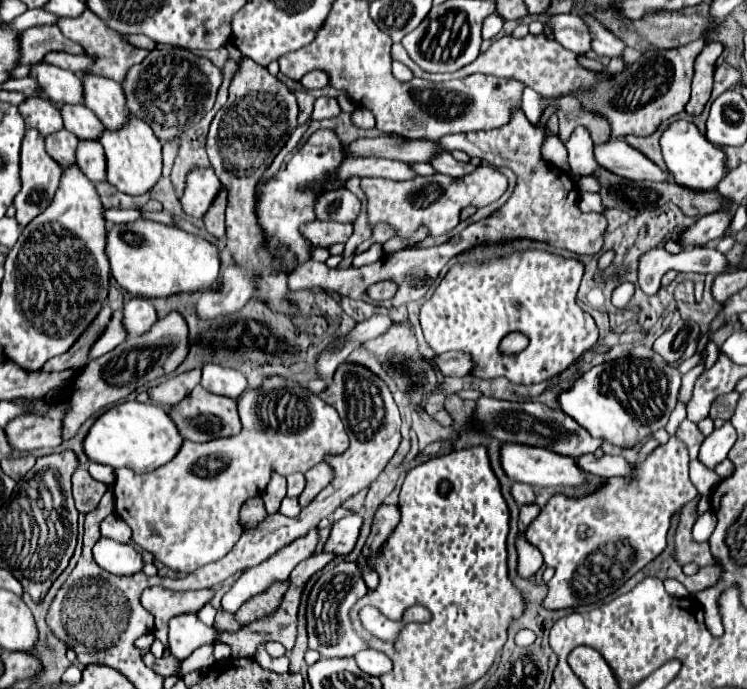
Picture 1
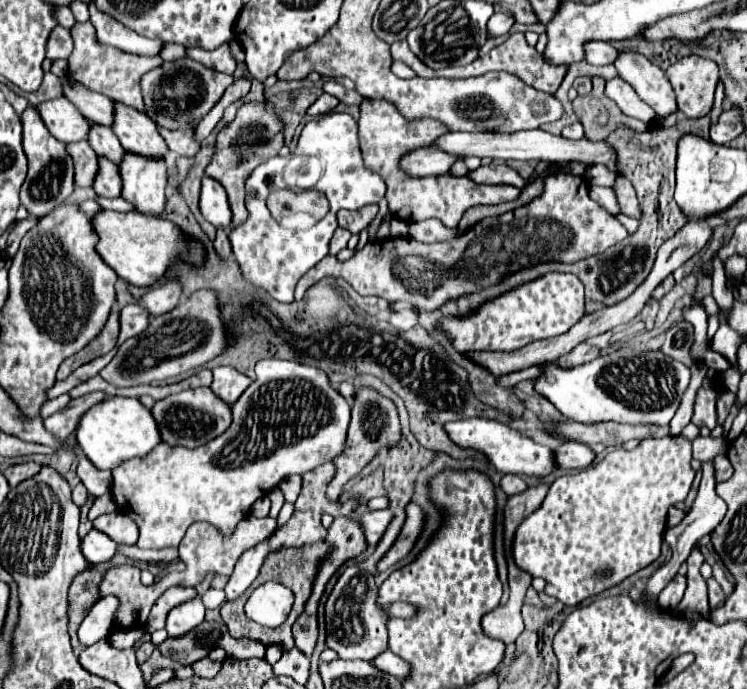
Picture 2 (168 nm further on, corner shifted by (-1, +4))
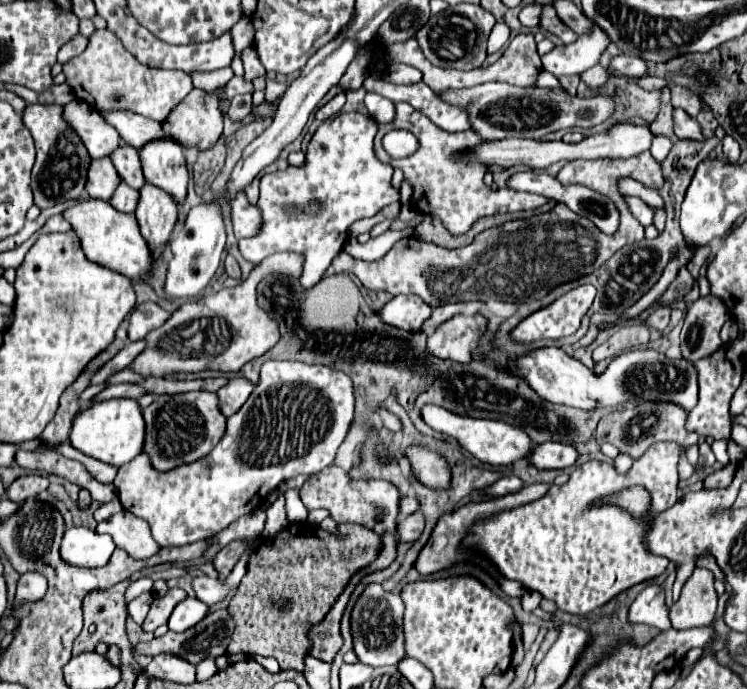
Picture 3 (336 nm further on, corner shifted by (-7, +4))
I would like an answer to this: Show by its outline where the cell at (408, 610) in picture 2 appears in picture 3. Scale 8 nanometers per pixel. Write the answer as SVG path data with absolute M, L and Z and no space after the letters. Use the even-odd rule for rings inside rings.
M382 585L366 587L362 597L356 601L350 619L354 635L354 651L362 663L372 667L398 665L406 657L402 615L404 615L404 603L398 593L388 593L382 589Z

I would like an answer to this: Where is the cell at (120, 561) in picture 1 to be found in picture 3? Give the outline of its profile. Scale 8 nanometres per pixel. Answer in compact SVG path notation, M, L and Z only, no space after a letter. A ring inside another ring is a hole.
M70 527L60 543L60 557L74 567L102 567L114 551L108 535L98 535L88 527Z

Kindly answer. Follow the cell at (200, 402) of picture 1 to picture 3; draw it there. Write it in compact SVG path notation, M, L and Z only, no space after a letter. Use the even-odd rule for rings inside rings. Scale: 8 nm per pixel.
M192 391L180 395L156 395L142 411L146 421L144 449L156 471L172 471L184 463L198 461L222 439L226 419L218 409L218 397L208 391Z

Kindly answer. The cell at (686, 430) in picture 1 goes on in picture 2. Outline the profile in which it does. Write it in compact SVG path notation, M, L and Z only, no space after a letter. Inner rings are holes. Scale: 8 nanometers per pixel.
M698 435L692 441L692 457L698 459L698 461L706 461L706 459L712 459L712 457L716 457L720 453L726 453L726 449L728 449L728 443L724 439Z

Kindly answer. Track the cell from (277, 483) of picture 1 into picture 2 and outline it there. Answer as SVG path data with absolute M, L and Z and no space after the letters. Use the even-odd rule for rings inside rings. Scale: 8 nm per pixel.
M276 487L270 495L270 501L272 501L272 509L270 509L270 515L272 517L276 517L278 513L280 513L280 509L282 509L282 505L284 505L284 495L282 495L282 491L280 491L280 487Z

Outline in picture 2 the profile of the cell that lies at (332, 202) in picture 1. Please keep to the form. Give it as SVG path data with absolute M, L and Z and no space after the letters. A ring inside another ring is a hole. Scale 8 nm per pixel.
M364 205L362 209L356 209L356 211L340 209L338 211L338 225L346 227L348 231L352 231L356 235L368 227L368 223L374 219L376 211L378 211L378 205Z

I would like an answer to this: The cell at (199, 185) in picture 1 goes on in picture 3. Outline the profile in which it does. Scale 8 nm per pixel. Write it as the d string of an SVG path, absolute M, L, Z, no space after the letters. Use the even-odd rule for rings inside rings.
M240 193L230 205L232 205L232 223L236 239L254 237L256 233L260 233L260 225L264 225L260 209L256 205L250 205L246 195Z

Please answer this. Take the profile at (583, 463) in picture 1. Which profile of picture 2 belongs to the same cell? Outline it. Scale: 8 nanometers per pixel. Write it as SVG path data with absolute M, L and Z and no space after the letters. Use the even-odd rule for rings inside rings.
M566 441L554 451L554 459L564 469L586 469L592 465L596 455L588 445L582 445L576 441Z

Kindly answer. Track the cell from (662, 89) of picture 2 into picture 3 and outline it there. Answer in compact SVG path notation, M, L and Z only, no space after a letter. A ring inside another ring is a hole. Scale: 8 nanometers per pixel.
M674 111L674 133L680 139L690 139L690 141L704 141L704 133L702 127L696 119L692 119L688 113L684 111Z

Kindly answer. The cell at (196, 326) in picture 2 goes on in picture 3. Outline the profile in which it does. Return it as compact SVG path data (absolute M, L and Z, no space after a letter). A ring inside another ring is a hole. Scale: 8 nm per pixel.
M276 253L272 257L266 257L262 263L258 263L254 267L254 271L250 273L250 277L244 279L242 283L238 283L236 287L222 289L218 293L208 293L206 299L202 299L202 301L184 303L182 307L178 307L172 313L172 317L160 329L154 329L152 333L148 333L148 337L146 337L148 347L132 363L132 369L136 369L138 373L156 375L156 377L166 377L170 373L180 373L180 371L192 373L192 371L206 371L206 369L234 371L234 373L240 371L248 361L268 353L280 339L280 331L278 331L276 321L264 309L260 309L256 303L256 285L262 281L264 275L270 275L276 271L280 271L280 273L286 271L286 275L300 277L302 263L304 263L304 257L300 257L300 253Z

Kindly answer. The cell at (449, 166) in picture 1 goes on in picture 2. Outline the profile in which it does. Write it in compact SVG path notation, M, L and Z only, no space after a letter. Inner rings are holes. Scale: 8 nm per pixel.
M484 163L474 171L468 171L468 177L474 183L508 183L514 185L518 189L522 189L526 185L526 181L508 165L498 165L498 163Z

